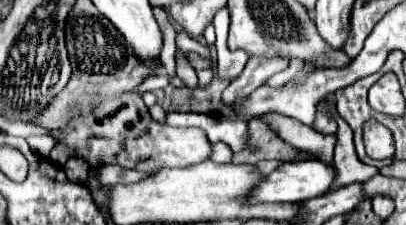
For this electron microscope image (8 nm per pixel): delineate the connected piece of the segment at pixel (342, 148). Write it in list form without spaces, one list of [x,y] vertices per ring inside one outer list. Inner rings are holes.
[[[327,101],[327,103],[321,103],[321,107],[329,107],[333,111],[333,115],[337,117],[337,125],[339,125],[335,159],[333,159],[333,163],[337,165],[337,185],[333,185],[333,189],[351,185],[351,183],[365,183],[369,177],[377,175],[379,171],[375,167],[369,167],[357,159],[355,149],[353,149],[353,133],[345,125],[345,121],[341,121],[335,105],[331,101]]]

